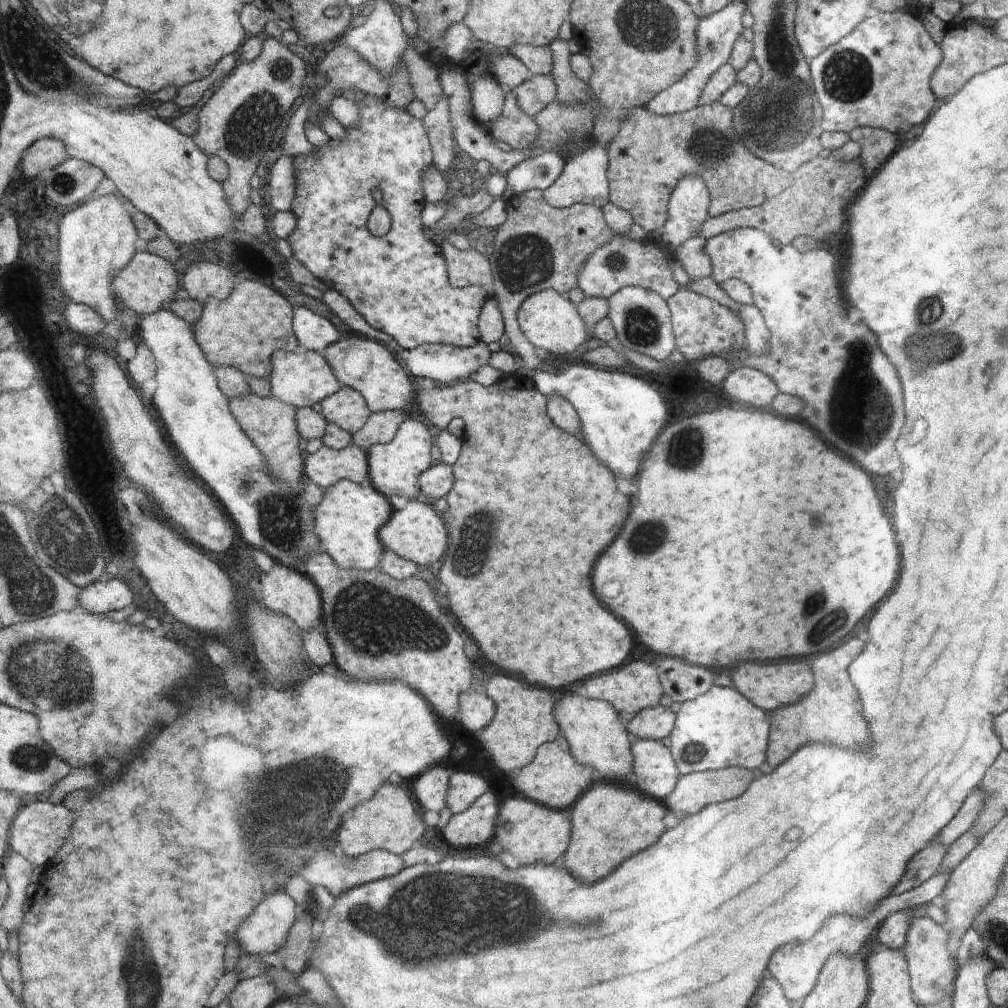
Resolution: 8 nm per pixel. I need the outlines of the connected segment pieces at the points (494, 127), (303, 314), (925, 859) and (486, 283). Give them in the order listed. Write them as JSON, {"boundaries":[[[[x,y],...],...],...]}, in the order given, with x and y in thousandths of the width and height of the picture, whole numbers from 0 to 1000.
{"boundaries":[[[[509,90],[502,91],[498,112],[492,119],[478,122],[472,117],[470,109],[468,109],[468,115],[475,124],[475,129],[484,131],[488,139],[500,141],[509,149],[522,150],[523,157],[527,155],[525,146],[533,140],[537,130],[533,127],[529,117],[516,108]]],[[[297,305],[292,312],[292,328],[298,346],[315,350],[326,346],[338,335],[333,323],[325,315],[319,315],[303,305]]],[[[932,834],[923,835],[919,841],[915,841],[903,853],[899,866],[891,875],[891,878],[884,884],[884,888],[896,887],[921,874],[933,862],[938,846],[939,842]]],[[[439,238],[437,242],[442,262],[444,262],[444,278],[450,280],[448,284],[464,286],[466,283],[478,284],[483,292],[489,294],[489,277],[485,256],[467,246],[464,249],[452,248],[452,246]]]]}

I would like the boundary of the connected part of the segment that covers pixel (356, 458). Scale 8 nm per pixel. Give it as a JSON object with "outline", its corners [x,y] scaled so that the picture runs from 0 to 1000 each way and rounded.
{"outline":[[[350,440],[340,446],[320,441],[313,449],[305,452],[304,473],[318,485],[327,485],[340,475],[360,480],[365,472],[363,450]]]}

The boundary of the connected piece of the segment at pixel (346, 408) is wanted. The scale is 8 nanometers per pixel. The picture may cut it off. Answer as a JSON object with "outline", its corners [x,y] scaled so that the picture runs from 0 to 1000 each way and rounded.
{"outline":[[[342,382],[318,401],[320,415],[325,420],[343,427],[347,432],[357,429],[369,413],[369,406],[362,399],[361,393]]]}

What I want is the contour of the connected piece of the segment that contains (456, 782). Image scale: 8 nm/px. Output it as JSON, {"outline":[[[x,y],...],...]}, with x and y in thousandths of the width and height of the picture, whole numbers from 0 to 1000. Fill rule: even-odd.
{"outline":[[[449,764],[446,781],[442,801],[450,809],[466,803],[466,800],[484,785],[484,776],[478,770],[474,770],[474,766]]]}

